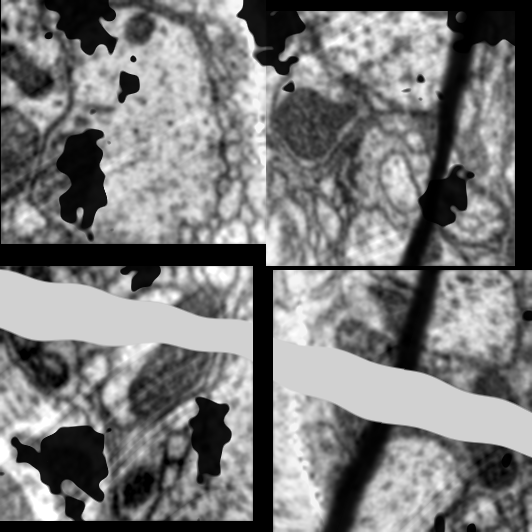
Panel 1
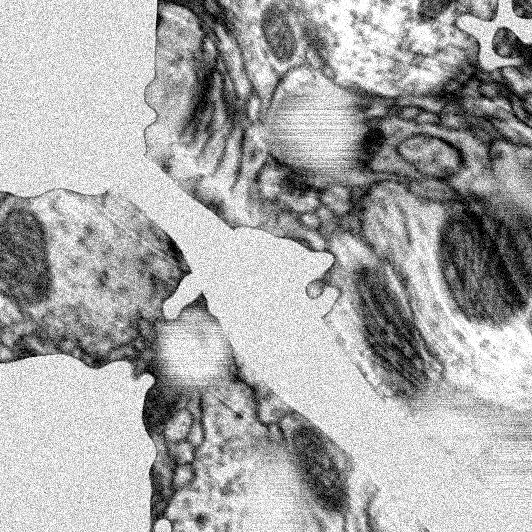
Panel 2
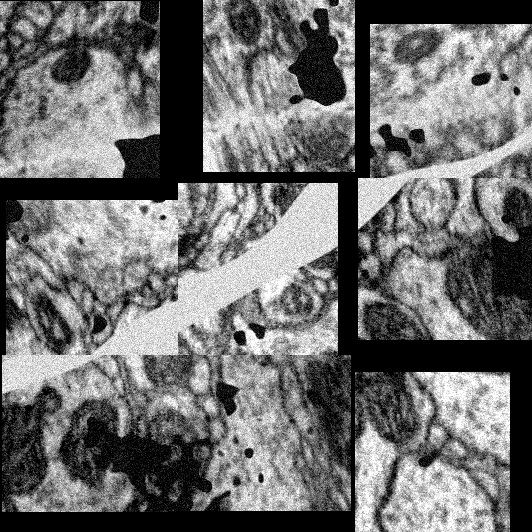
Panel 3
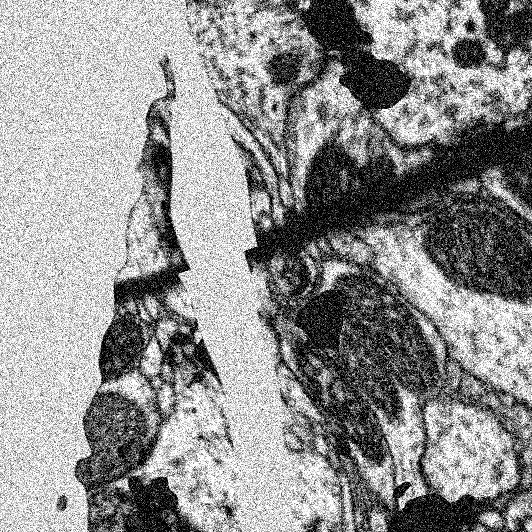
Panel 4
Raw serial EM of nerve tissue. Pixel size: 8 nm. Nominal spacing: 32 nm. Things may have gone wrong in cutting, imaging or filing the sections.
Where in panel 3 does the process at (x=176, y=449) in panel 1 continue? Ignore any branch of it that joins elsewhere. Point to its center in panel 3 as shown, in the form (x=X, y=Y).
(x=211, y=406)

